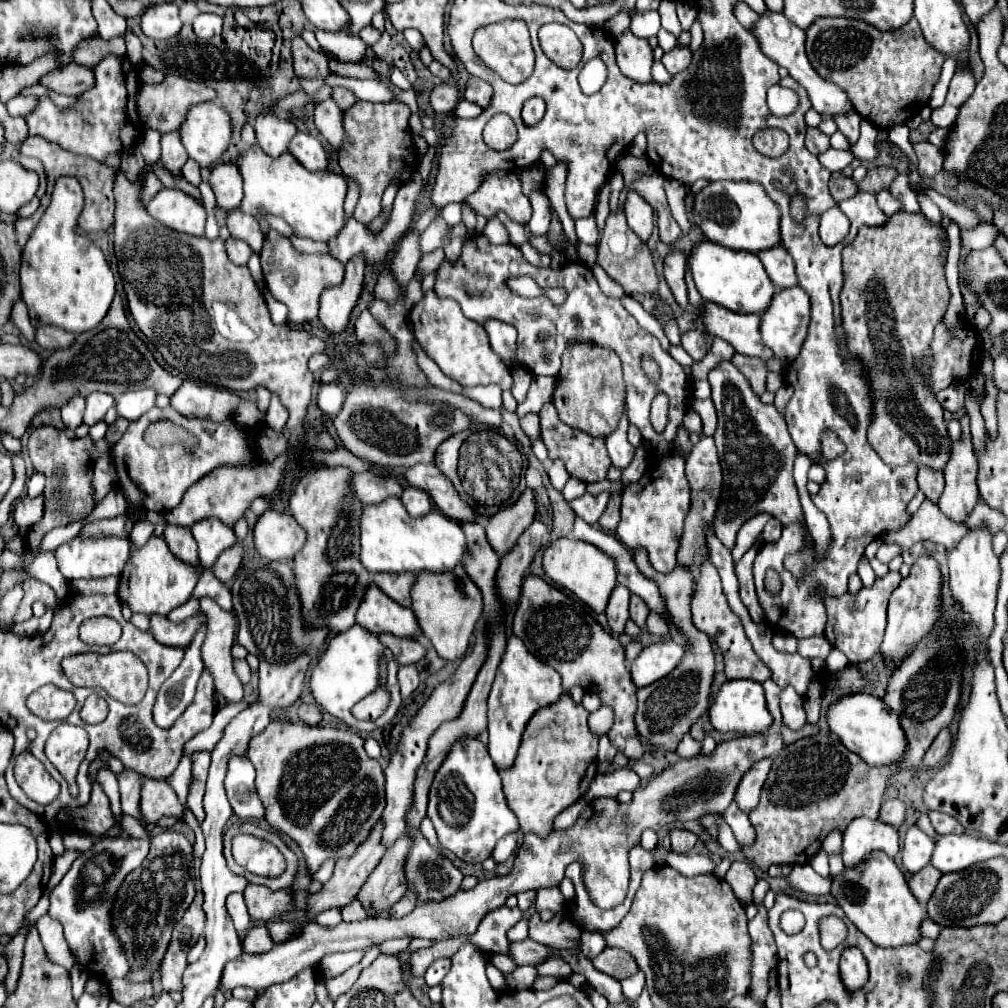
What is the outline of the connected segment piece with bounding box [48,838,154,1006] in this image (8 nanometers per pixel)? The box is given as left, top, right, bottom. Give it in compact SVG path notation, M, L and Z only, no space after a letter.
M112 838L102 840L94 848L80 854L60 884L50 892L50 910L48 914L56 918L64 926L64 936L70 948L78 954L80 964L90 968L94 976L104 980L110 986L110 996L124 1006L132 1006L134 1002L150 998L154 994L150 982L130 984L126 982L126 974L130 972L130 964L122 952L120 940L116 938L110 922L110 908L122 880L136 870L148 854L146 838Z

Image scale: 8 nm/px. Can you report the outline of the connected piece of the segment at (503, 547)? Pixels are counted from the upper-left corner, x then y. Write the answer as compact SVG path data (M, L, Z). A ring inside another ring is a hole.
M526 490L516 504L500 510L486 522L488 542L498 554L508 552L518 540L518 534L522 534L524 528L528 528L530 522L534 522L534 518L536 518L534 492Z

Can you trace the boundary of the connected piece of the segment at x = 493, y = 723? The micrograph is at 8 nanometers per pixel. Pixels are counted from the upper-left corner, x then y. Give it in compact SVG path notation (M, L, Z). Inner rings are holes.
M510 636L504 658L500 662L500 670L496 672L496 680L492 684L490 698L488 698L488 722L490 722L488 752L498 770L510 768L514 764L526 722L534 716L534 712L542 706L550 706L550 704L558 702L562 692L564 690L562 690L558 672L554 668L538 662L538 658L534 658L526 650L526 646L522 644L520 638Z

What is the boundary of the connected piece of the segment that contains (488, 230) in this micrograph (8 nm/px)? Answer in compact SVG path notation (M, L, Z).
M490 218L488 224L484 226L482 234L492 242L492 244L508 244L508 232L506 228L496 220L496 218Z

